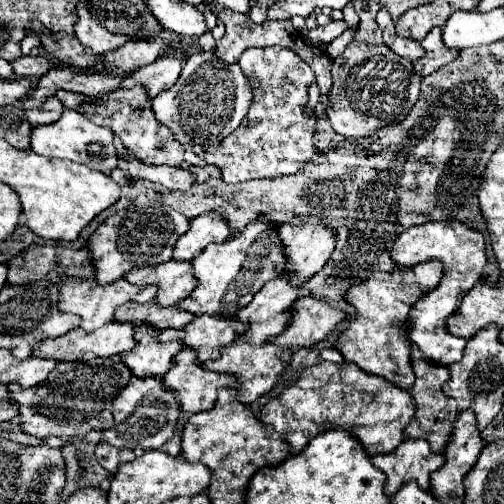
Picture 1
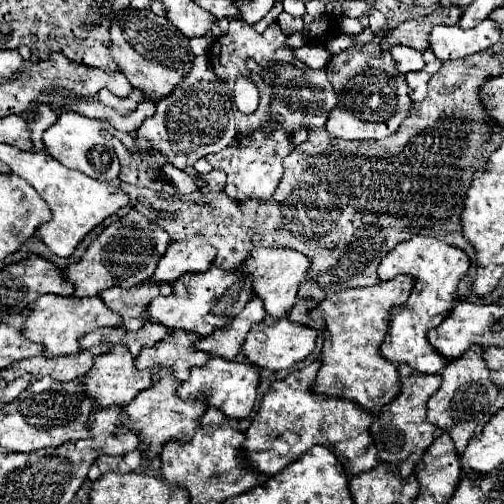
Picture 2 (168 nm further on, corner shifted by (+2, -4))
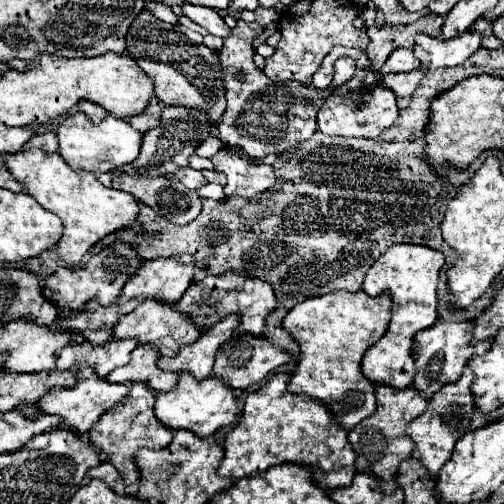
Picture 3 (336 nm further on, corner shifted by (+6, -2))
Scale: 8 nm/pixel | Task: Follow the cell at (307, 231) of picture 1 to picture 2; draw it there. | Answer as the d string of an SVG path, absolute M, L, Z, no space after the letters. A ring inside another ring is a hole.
M256 247L252 255L244 261L246 273L254 277L254 295L262 297L264 309L272 317L286 317L294 307L298 289L306 283L306 275L310 271L310 257L296 249L284 247Z

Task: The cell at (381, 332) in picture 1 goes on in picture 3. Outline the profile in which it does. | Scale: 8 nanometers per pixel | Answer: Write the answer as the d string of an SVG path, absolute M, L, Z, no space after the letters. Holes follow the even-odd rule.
M334 291L322 297L306 299L298 303L298 307L294 305L282 319L282 327L300 347L300 361L290 377L288 391L302 391L320 401L336 419L336 423L346 431L374 413L374 383L366 381L360 373L360 361L366 349L386 333L390 305L392 303L388 295L370 297L364 291ZM350 397L356 397L356 401L350 401Z

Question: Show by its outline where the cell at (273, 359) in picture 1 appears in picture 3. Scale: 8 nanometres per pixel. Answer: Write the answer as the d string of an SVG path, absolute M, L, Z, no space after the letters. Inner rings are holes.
M180 375L178 385L172 391L156 395L154 415L164 427L172 431L186 429L186 431L192 431L198 439L206 439L216 429L232 425L238 419L238 405L236 405L234 393L230 391L230 387L222 383L222 379L206 377L202 381L196 381L190 375Z

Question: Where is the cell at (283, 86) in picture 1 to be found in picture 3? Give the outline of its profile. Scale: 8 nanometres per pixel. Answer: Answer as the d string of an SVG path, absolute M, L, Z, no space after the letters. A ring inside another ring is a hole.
M224 147L224 151L218 151L212 157L214 169L218 173L224 173L228 183L224 187L224 193L240 195L240 197L254 197L256 193L266 191L276 183L274 171L270 165L262 165L256 161L244 161L238 157L236 149Z

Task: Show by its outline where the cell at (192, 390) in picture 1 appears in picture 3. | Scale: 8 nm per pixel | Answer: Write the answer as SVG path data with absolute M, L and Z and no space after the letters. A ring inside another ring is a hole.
M134 383L128 395L114 409L106 411L98 419L98 423L94 423L94 427L88 431L88 439L92 447L100 453L102 461L112 463L118 469L124 485L132 487L138 483L134 453L142 447L146 449L168 447L172 439L172 431L166 431L166 427L162 427L162 423L158 423L158 419L154 417L154 393L150 391L150 387L142 387L142 383Z

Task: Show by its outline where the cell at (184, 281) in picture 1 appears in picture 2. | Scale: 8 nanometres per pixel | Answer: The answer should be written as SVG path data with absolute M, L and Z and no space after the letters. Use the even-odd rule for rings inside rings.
M138 283L130 289L124 289L120 285L114 285L106 291L100 293L100 297L106 301L106 305L110 305L110 309L114 309L118 315L124 317L124 323L128 323L128 319L132 317L144 317L146 309L150 305L150 301L158 295L170 295L172 291L172 283Z

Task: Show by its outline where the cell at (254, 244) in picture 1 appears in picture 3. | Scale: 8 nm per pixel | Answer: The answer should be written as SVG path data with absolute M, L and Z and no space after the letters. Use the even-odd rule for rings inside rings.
M142 301L132 313L120 317L116 327L112 327L114 339L136 339L140 345L154 345L162 357L176 357L182 347L194 343L194 339L200 335L202 331L198 331L194 323L186 319L186 315L174 311L174 307L158 307L158 303L150 301Z

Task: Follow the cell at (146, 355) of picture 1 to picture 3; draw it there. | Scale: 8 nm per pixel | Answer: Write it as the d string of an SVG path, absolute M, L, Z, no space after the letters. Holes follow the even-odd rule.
M80 371L76 377L78 377L78 383L70 389L46 391L46 395L42 395L38 401L38 407L46 415L58 415L62 419L60 429L70 429L84 435L86 431L90 431L90 427L98 421L98 417L104 411L108 411L110 407L114 407L114 403L126 397L126 391L130 391L130 383L120 383L120 385L106 383L106 379L98 379L94 371Z

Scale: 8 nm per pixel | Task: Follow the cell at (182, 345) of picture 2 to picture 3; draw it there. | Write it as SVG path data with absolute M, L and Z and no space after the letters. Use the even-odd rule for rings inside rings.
M136 347L130 355L130 361L126 365L114 369L112 373L108 373L106 379L110 383L126 383L126 381L144 383L156 393L166 393L172 387L176 387L178 375L160 371L156 365L158 357L160 355L154 355L154 351L150 351L150 347Z

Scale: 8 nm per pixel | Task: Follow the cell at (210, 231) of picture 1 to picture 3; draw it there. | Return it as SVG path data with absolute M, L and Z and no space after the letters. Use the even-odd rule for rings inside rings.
M180 255L178 259L146 261L124 285L116 303L124 305L140 295L144 299L154 299L160 303L176 303L188 289L192 275L192 255Z

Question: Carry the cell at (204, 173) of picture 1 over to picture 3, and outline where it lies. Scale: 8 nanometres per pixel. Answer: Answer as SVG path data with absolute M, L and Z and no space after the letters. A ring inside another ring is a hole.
M202 170L202 174L209 179L209 183L197 190L201 198L221 200L225 198L224 186L226 184L226 176L214 170Z

